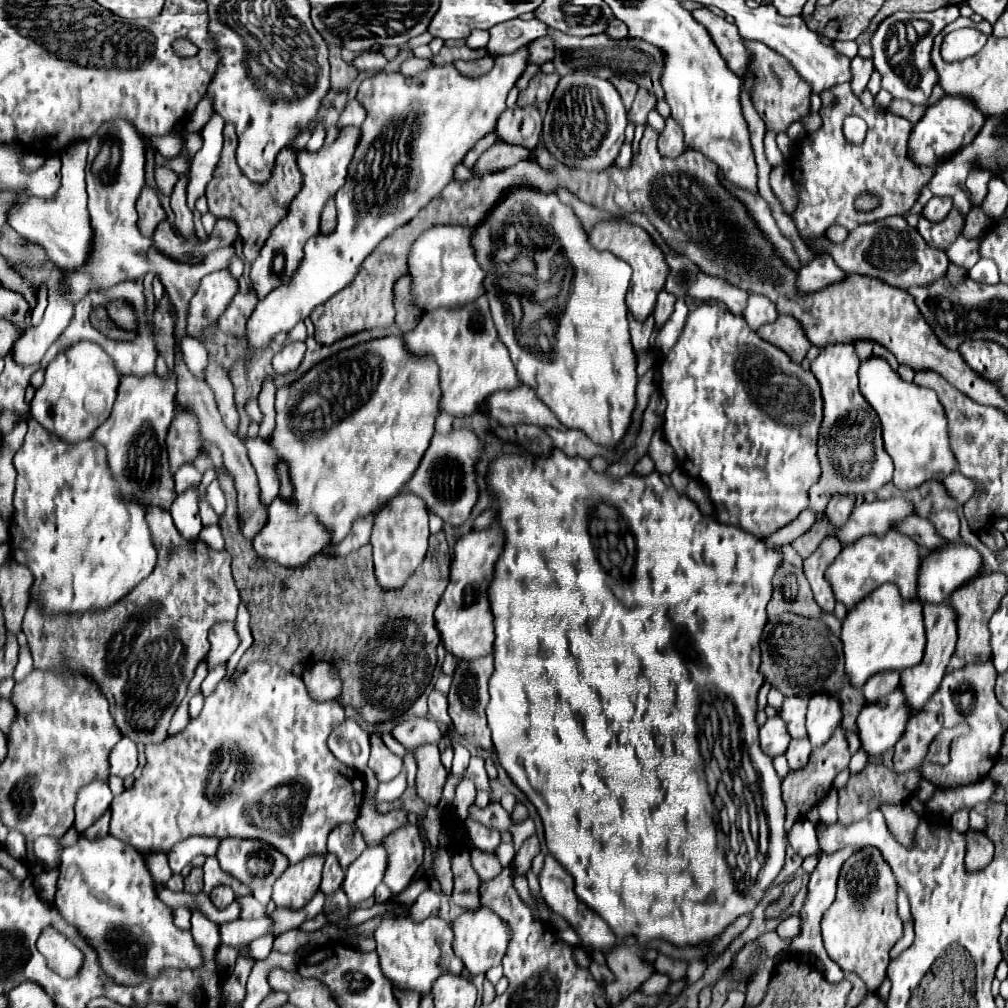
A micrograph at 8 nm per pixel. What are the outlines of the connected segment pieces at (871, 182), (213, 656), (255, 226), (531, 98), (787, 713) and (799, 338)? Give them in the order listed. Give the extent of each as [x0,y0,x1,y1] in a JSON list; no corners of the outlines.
[[789,83,935,243],[205,621,239,669],[205,141,301,263],[517,71,559,115],[779,697,807,739],[757,315,811,363]]

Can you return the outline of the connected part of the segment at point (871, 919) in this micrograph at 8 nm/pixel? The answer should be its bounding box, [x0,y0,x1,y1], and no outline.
[821,847,903,991]

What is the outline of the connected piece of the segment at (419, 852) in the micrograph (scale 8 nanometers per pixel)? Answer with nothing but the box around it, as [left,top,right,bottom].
[381,823,423,893]

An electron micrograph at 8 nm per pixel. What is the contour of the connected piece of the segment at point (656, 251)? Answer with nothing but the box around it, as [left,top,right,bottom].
[589,221,667,321]

